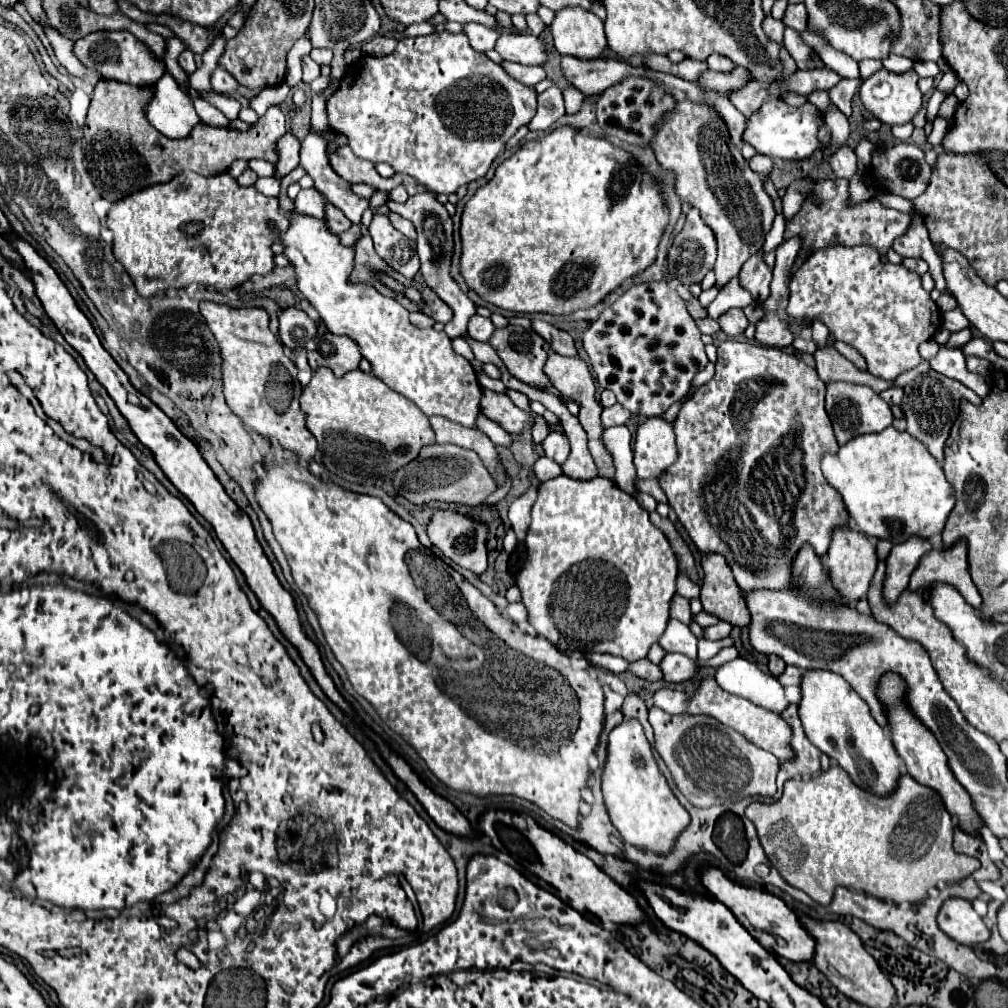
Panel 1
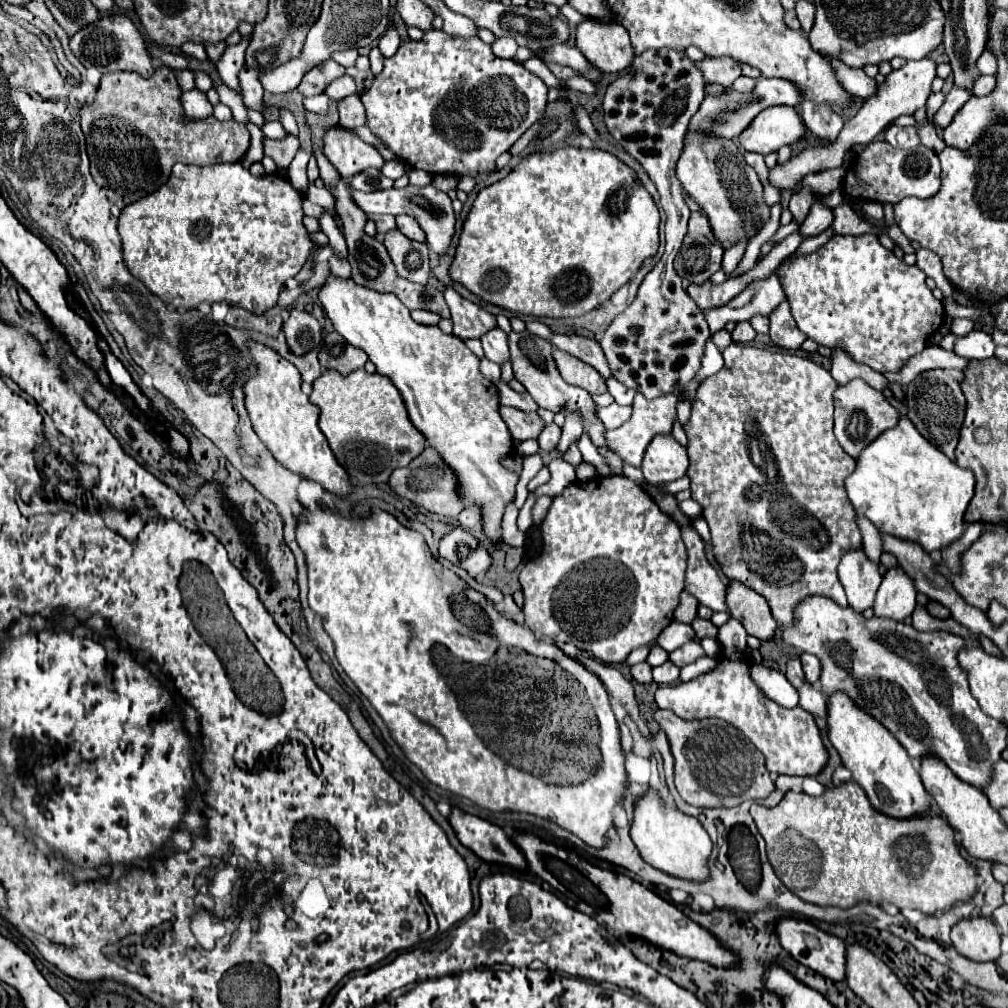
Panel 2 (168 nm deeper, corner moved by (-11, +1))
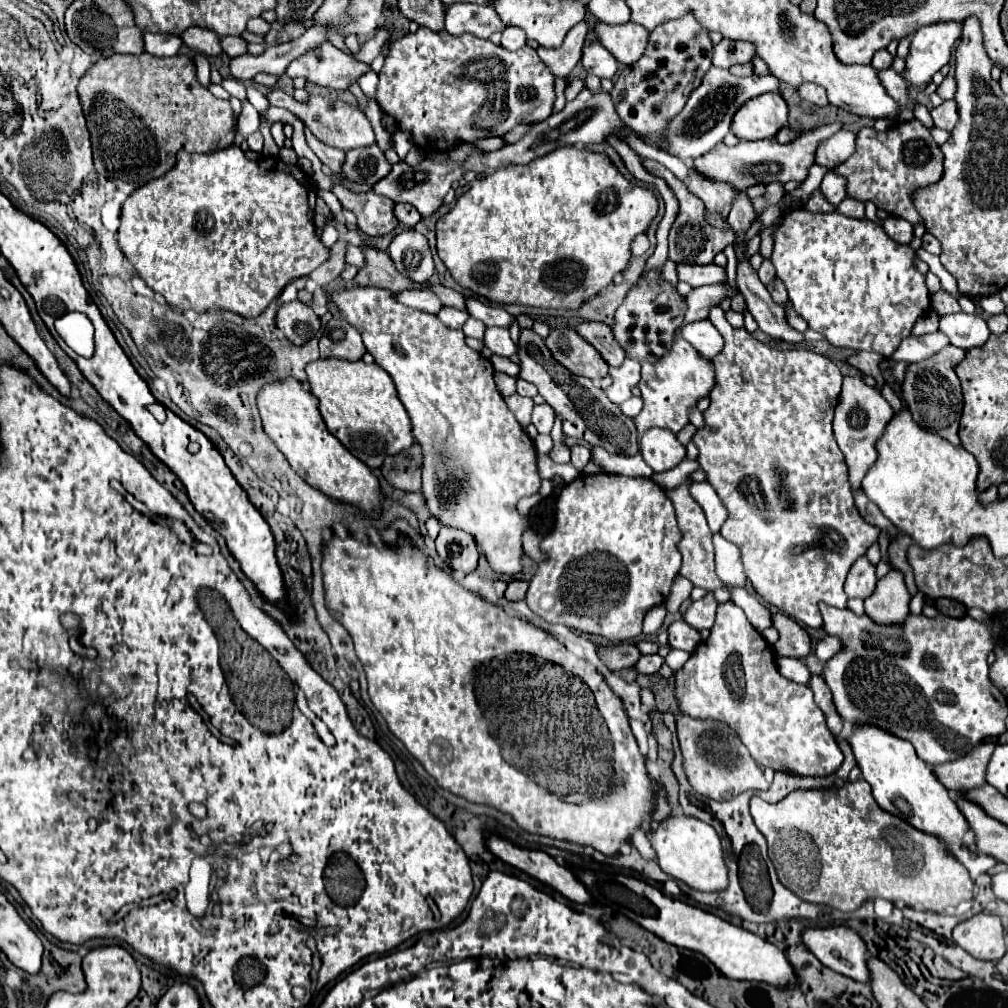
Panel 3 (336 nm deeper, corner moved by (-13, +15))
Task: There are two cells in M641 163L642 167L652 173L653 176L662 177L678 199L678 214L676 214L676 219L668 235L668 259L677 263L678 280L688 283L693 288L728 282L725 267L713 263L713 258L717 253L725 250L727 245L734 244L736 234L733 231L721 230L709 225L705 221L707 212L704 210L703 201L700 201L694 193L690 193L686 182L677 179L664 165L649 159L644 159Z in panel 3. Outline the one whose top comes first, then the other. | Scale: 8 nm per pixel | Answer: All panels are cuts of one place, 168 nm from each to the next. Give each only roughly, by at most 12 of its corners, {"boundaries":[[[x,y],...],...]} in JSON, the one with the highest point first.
{"boundaries":[[[657,161],[641,163],[678,199],[668,259],[708,265],[734,244],[705,221],[704,203]],[[677,264],[678,280],[693,288],[728,282],[725,267]]]}

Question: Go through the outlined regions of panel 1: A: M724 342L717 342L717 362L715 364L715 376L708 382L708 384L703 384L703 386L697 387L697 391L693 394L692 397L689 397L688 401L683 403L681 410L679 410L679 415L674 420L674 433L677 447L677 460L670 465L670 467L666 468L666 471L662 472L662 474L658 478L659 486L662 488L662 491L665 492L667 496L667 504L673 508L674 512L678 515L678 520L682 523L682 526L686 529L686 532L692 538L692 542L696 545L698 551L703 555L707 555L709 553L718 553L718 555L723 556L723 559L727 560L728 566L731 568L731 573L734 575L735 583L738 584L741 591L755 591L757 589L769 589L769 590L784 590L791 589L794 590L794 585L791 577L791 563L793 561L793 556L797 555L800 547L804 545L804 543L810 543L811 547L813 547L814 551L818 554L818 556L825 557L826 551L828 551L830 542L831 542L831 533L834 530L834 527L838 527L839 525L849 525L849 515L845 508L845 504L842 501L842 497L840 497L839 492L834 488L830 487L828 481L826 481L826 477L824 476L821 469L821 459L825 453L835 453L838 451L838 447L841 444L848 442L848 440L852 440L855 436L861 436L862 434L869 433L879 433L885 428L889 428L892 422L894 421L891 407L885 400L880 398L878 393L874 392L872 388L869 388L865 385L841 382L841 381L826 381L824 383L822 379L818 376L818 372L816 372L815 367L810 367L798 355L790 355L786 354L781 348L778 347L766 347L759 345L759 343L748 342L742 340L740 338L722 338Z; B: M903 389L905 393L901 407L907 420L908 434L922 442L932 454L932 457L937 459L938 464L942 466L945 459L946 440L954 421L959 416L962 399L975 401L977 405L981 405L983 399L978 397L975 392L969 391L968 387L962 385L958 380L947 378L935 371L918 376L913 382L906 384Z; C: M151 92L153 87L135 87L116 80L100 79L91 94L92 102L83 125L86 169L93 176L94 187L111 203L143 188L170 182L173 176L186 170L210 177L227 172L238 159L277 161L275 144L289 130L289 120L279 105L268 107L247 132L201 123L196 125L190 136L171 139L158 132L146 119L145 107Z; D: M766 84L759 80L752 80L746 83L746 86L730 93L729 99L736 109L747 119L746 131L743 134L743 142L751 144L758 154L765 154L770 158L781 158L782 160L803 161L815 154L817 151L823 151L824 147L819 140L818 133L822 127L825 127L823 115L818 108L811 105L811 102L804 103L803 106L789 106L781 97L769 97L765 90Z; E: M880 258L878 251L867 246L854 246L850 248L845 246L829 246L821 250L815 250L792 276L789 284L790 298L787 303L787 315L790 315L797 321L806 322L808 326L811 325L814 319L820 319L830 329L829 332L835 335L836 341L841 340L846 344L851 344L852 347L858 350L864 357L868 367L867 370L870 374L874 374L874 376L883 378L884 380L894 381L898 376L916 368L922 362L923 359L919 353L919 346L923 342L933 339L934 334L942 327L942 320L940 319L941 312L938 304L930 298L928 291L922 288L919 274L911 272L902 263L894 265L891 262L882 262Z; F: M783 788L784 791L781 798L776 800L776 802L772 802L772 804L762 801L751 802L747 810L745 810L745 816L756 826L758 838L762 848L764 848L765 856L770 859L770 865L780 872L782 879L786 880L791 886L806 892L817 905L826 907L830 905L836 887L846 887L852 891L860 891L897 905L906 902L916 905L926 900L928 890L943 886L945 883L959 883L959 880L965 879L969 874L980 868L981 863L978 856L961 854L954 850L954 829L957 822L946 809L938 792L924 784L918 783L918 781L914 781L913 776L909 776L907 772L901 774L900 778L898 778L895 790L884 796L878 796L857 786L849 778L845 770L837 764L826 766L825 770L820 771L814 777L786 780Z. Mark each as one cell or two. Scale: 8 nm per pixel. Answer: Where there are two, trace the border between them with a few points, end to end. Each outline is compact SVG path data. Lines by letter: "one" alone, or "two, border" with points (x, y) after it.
A: two, border (825, 383), (824, 408), (829, 417), (830, 426), (836, 441), (839, 444)
B: one
C: one
D: two, border (768, 96), (758, 108), (749, 119)
E: one
F: one

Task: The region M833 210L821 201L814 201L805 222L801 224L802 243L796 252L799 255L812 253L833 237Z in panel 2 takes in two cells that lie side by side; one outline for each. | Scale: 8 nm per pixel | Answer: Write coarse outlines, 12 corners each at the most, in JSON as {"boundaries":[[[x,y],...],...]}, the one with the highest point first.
{"boundaries":[[[814,201],[802,238],[819,235],[831,227],[833,210]],[[833,229],[822,231],[802,240],[796,252],[812,253],[822,247],[833,235]]]}

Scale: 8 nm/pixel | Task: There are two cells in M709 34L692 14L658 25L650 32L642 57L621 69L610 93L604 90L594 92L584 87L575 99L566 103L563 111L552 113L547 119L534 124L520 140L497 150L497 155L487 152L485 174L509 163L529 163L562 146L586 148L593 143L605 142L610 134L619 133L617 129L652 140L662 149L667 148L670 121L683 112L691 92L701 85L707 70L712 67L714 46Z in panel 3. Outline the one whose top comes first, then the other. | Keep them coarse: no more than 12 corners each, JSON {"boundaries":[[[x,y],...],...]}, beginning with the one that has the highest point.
{"boundaries":[[[692,14],[650,32],[610,95],[633,134],[667,148],[670,121],[712,67]],[[584,87],[520,140],[487,152],[485,174],[562,146],[633,134],[610,93]]]}

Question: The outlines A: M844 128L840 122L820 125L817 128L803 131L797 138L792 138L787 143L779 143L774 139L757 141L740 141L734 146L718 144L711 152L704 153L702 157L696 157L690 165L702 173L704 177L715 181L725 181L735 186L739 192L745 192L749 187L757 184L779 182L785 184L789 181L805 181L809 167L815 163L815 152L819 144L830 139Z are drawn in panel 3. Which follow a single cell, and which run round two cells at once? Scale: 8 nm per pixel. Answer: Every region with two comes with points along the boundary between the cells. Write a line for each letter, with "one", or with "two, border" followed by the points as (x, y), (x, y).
A: one

